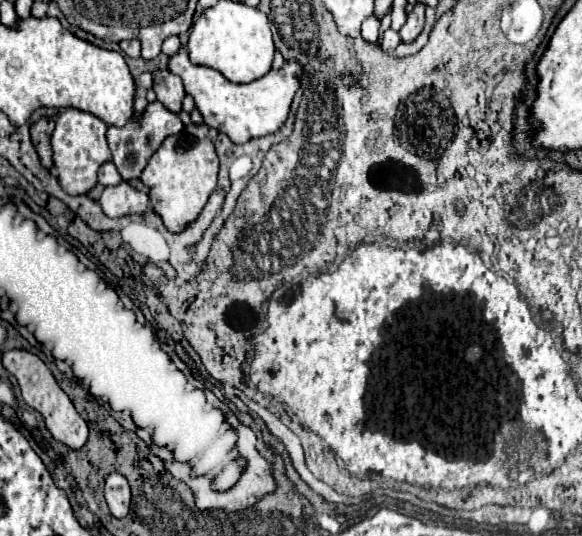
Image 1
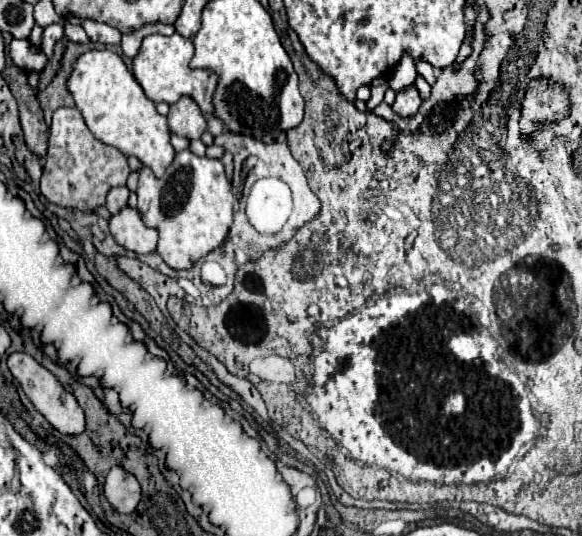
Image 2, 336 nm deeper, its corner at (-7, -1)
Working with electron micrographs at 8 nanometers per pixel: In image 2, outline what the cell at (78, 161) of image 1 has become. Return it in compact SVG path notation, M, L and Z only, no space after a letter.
M59 107L53 113L47 163L41 177L41 193L49 203L79 211L95 211L105 205L105 195L111 187L125 185L129 173L127 157L117 147L101 143L85 125L79 109Z

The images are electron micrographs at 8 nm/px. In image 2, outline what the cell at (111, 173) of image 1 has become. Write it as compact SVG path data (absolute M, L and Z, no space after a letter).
M113 187L107 193L107 209L111 213L119 213L127 205L127 199L129 199L129 189L127 187Z

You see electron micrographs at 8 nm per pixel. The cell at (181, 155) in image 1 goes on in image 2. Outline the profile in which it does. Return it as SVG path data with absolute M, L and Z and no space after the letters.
M189 149L175 153L163 177L155 177L149 167L141 169L137 187L139 205L147 227L159 231L157 253L173 269L189 269L197 259L223 245L233 221L233 191L219 159L199 157Z

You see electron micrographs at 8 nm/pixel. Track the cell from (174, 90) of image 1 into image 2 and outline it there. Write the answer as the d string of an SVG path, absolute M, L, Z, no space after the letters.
M181 97L177 103L173 103L167 121L173 133L183 135L187 139L199 139L207 127L207 121L199 111L199 105L191 97Z

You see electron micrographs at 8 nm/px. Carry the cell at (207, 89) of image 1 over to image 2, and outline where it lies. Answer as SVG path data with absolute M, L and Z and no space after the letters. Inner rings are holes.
M173 33L171 37L163 37L163 35L145 37L143 45L141 45L141 53L133 59L133 75L151 101L175 103L183 95L189 95L191 99L195 99L195 103L199 105L203 115L213 115L213 111L215 111L213 93L217 89L219 77L209 69L191 69L189 67L191 53L193 53L193 41L185 39L179 33ZM209 79L211 79L211 89L207 89Z

